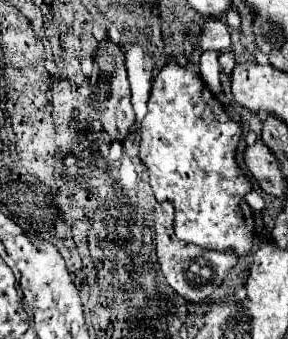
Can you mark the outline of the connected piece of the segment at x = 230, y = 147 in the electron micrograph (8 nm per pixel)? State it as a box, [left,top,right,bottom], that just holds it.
[141,56,255,258]

